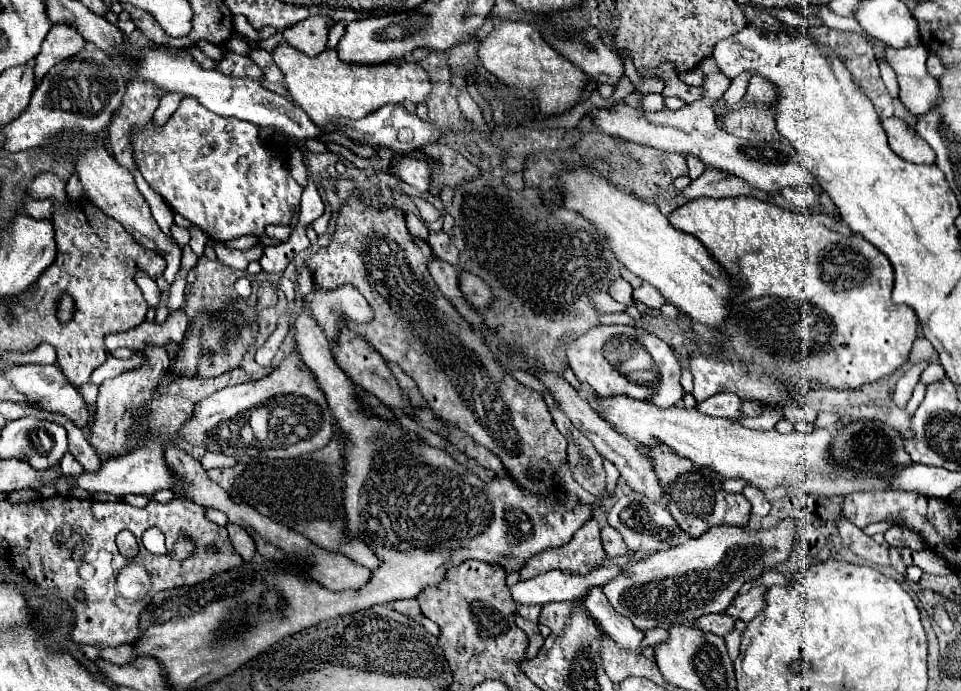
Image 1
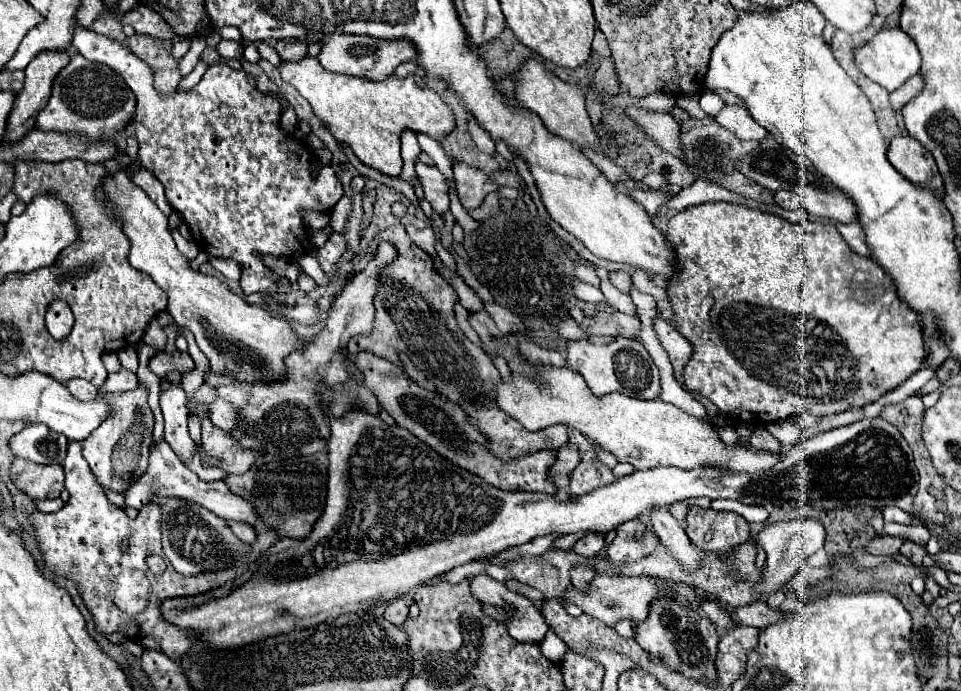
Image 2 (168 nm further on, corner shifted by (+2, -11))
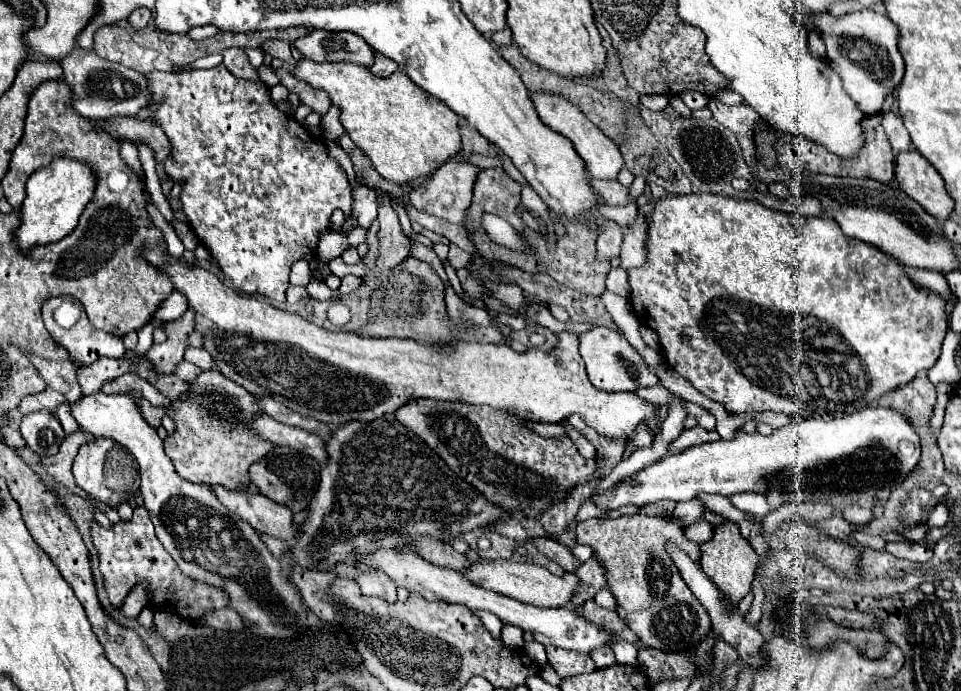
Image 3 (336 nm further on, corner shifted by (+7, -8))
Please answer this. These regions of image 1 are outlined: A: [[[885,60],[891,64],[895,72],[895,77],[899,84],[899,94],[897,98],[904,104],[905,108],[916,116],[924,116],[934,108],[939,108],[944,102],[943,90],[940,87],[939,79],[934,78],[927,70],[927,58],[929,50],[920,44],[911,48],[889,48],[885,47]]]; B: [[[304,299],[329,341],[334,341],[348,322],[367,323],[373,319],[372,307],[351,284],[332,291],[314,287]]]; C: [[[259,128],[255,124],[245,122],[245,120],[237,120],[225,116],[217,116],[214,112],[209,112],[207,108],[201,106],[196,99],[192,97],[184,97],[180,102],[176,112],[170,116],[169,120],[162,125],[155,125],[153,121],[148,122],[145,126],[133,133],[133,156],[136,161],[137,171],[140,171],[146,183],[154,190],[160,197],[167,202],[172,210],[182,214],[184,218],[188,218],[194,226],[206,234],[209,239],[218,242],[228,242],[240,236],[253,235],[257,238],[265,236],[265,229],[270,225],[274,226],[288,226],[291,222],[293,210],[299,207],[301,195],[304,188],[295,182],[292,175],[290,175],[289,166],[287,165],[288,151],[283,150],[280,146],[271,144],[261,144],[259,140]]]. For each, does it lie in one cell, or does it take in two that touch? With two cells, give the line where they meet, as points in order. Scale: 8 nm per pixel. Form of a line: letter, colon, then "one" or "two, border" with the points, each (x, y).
A: one
B: one
C: one

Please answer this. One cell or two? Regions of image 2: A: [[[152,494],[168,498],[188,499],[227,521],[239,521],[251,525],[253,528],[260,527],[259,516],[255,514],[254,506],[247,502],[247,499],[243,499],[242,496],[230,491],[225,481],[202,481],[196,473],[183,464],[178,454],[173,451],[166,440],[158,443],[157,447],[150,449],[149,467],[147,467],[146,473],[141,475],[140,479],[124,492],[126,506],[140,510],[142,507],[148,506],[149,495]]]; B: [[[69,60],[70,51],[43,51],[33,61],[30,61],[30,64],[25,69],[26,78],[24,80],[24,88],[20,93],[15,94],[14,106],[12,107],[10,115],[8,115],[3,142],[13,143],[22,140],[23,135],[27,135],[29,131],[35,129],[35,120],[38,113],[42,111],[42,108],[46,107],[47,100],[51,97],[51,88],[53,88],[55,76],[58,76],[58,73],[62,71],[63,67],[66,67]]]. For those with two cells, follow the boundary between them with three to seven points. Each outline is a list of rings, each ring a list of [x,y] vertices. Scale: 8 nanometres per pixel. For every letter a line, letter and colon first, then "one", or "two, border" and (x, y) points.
A: one
B: one

